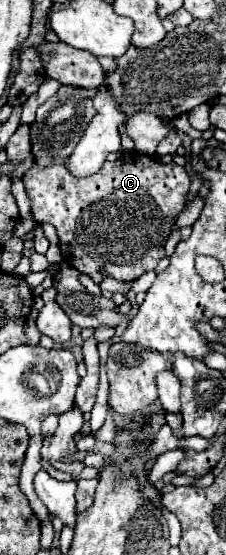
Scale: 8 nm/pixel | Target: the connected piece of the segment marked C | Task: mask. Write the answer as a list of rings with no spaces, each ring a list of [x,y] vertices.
[[[126,153],[114,163],[104,163],[98,175],[84,179],[74,179],[64,163],[54,167],[34,165],[22,177],[26,193],[32,203],[32,213],[38,223],[52,223],[58,231],[60,251],[68,265],[80,273],[92,277],[94,283],[100,283],[104,275],[116,281],[136,281],[142,273],[154,271],[158,261],[164,257],[164,243],[176,223],[178,213],[186,207],[186,195],[190,189],[190,177],[184,167],[176,163],[158,163],[154,157]]]

